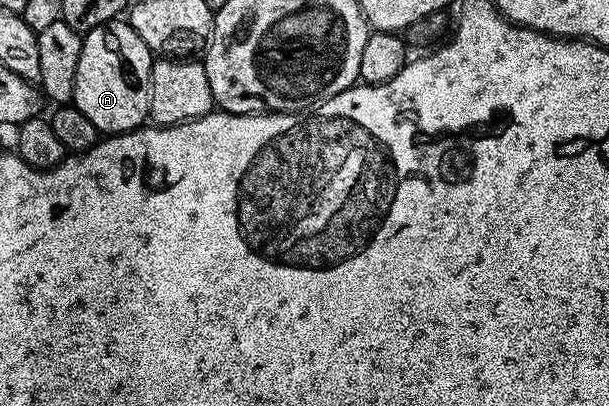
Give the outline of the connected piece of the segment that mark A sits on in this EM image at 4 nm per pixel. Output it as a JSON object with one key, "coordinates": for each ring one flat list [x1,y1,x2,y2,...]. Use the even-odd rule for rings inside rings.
{"coordinates":[[122,18,112,19,111,22,106,23,105,25,97,25,97,29,93,29,92,31,86,32,86,34,83,35,83,48,81,49,81,61,77,61,77,77,75,78,75,98,73,100,74,107,77,108,78,111,81,113,85,113,85,117,89,117,89,121,93,121,93,125,97,128,97,130,100,131,100,133,118,133,121,131,133,131,136,127,144,126,148,122,149,116,151,114,151,64,153,62,153,51,152,48,147,47,145,45,145,41,141,41,141,37,137,37,137,33,134,29,131,28,130,22,124,21],[113,43,119,47,119,43,123,43,123,51,129,51,129,63,125,63,125,65,121,65,119,63,119,59,115,59,113,57],[137,45,141,47,141,51,144,51,145,49,145,75,141,77,141,71,139,71,139,75,135,73,137,69,135,69,135,55,137,55],[129,69,129,85,125,85,125,81,123,81,123,77,121,77,121,73,123,71,127,71]]}

